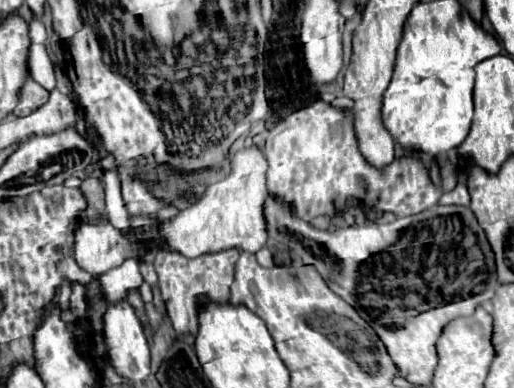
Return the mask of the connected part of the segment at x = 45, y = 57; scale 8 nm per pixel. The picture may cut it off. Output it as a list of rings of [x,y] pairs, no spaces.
[[[33,44],[29,48],[29,72],[35,82],[39,82],[45,90],[55,88],[55,74],[53,74],[53,62],[49,58],[49,52],[45,44]]]

